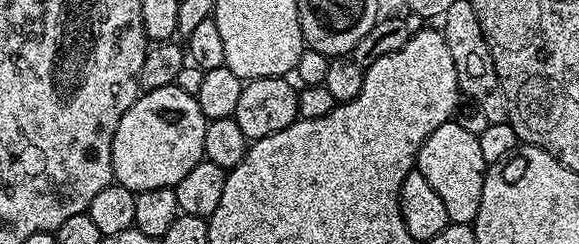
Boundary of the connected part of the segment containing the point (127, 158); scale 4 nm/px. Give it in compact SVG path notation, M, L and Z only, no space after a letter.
M169 84L160 90L142 92L138 101L132 105L120 118L120 126L116 126L116 134L112 138L112 166L114 167L114 180L123 184L135 194L144 190L157 188L173 188L203 160L204 130L208 121L206 115L200 110L197 96L180 90L177 84Z

